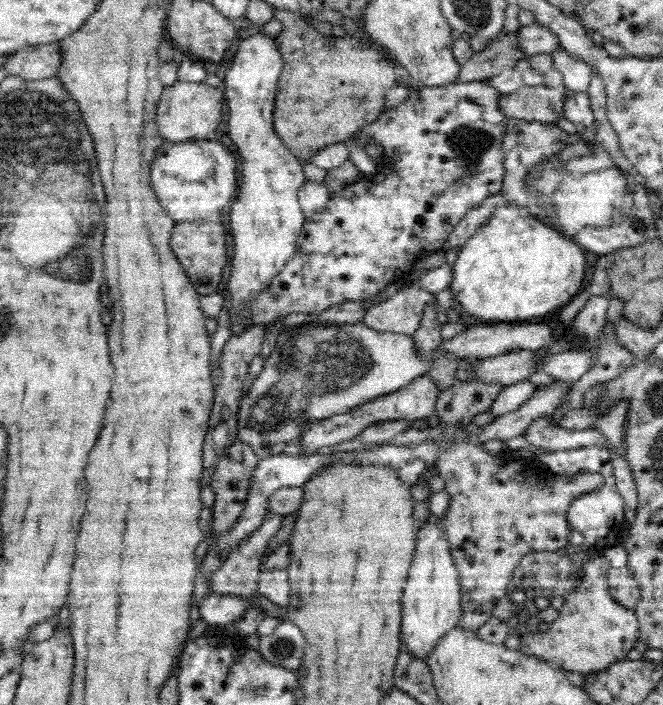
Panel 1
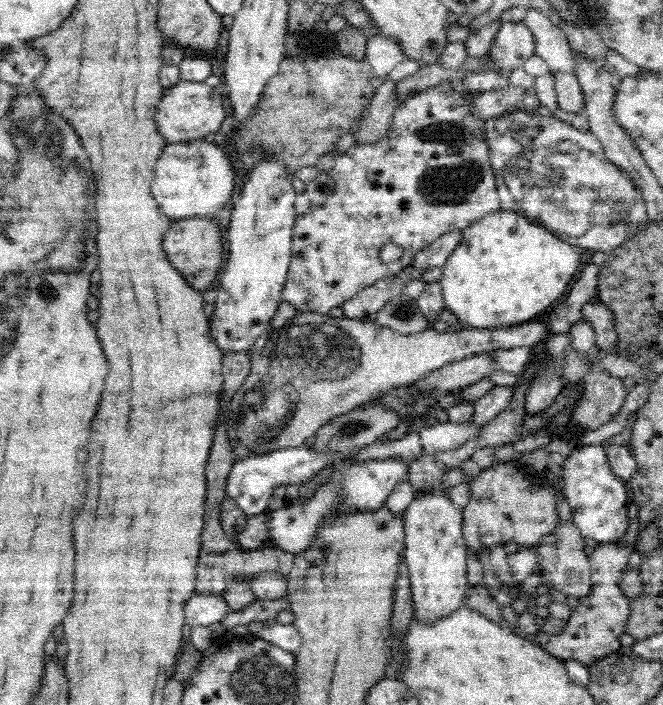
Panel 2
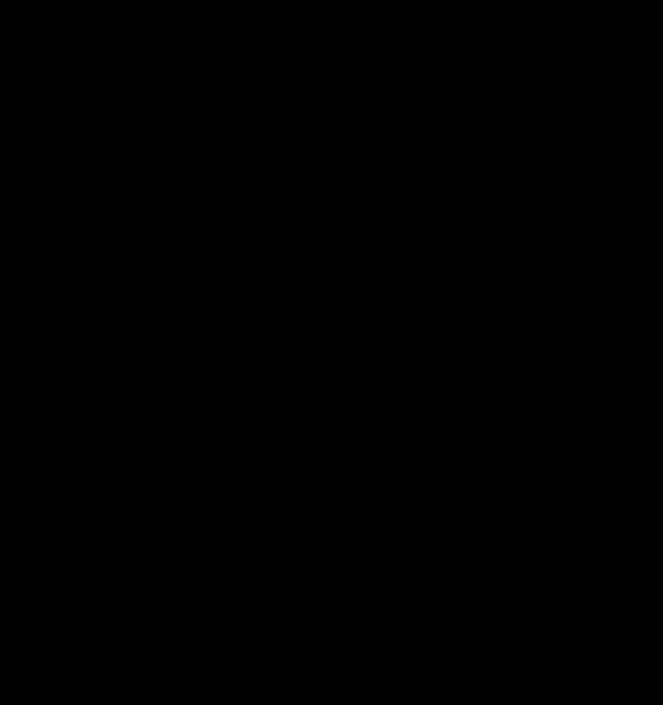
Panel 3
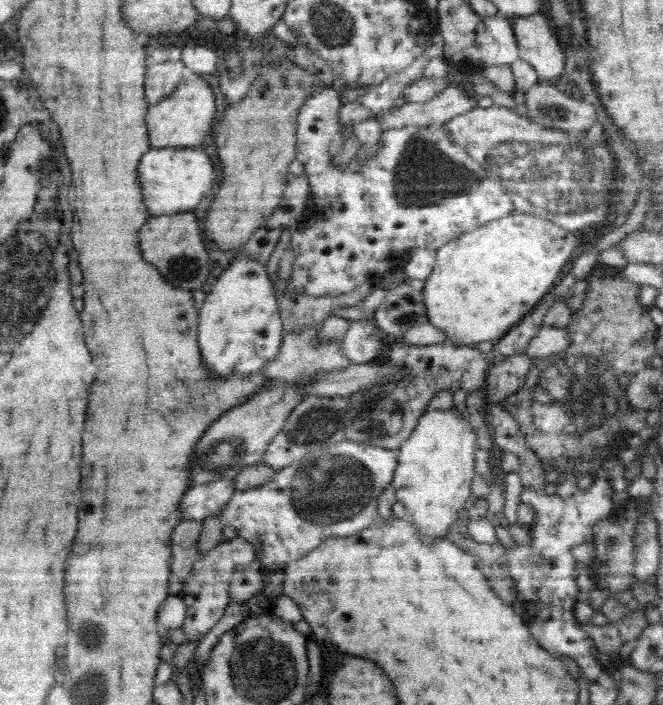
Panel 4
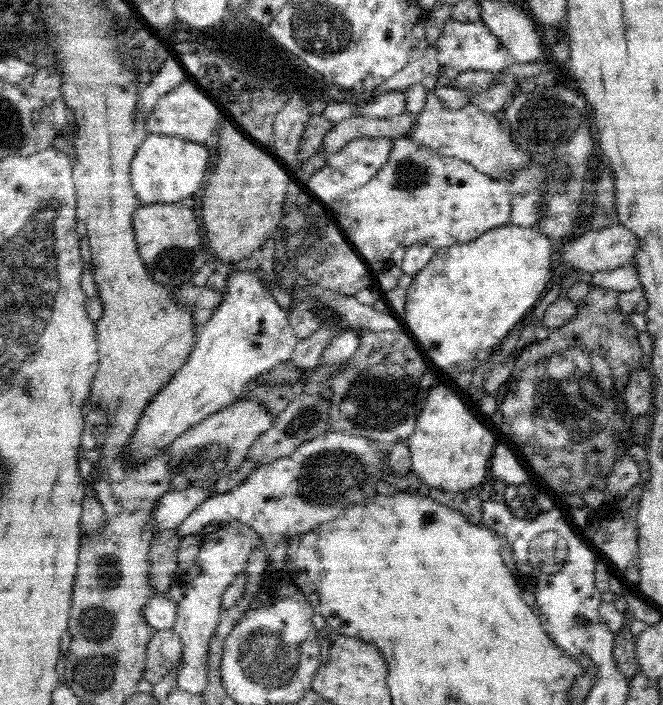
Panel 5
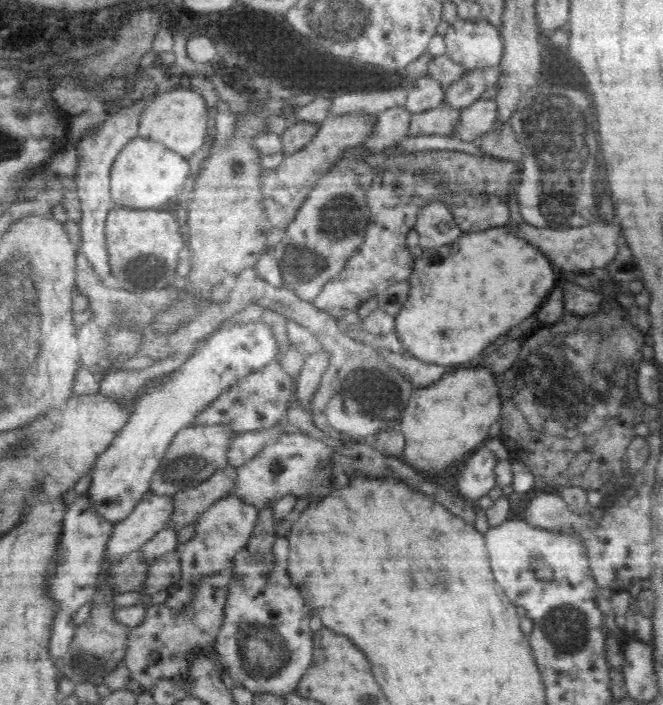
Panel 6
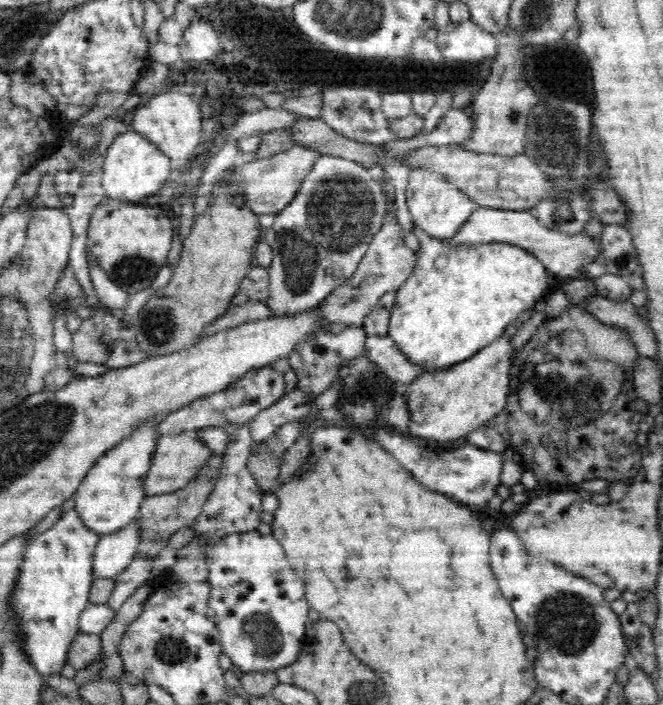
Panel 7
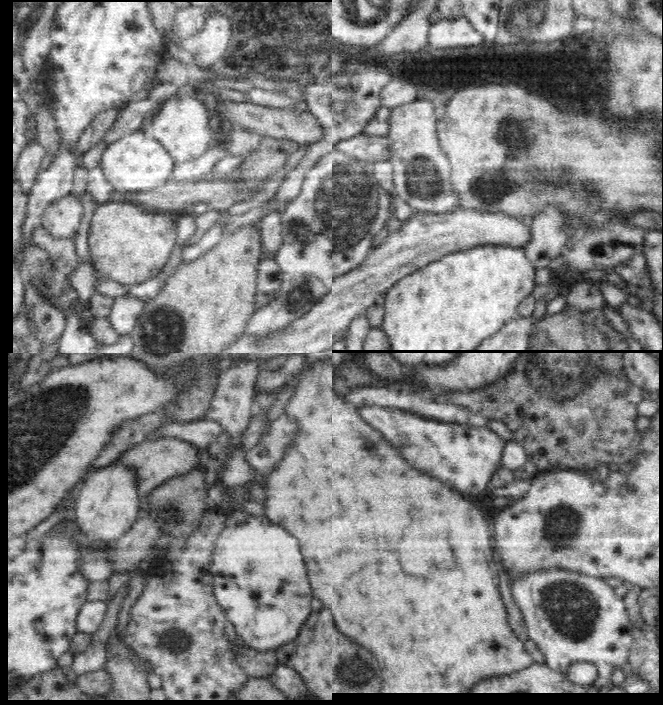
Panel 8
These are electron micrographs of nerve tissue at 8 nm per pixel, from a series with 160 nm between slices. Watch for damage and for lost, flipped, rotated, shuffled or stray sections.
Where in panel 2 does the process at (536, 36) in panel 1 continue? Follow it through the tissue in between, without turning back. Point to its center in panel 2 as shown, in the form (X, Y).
(515, 42)

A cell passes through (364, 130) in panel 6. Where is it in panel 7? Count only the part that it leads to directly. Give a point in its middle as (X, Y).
(270, 185)

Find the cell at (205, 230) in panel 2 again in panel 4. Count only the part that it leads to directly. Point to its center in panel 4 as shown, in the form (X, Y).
(173, 244)

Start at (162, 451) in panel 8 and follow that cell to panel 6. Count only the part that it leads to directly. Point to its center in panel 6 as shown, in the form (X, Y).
(199, 451)

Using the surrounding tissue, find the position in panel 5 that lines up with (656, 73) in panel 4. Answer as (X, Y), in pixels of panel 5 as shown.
(654, 75)

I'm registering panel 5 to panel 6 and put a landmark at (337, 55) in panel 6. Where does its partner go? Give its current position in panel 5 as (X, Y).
(326, 65)

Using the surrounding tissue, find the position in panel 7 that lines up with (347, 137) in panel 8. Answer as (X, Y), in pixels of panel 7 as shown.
(348, 140)

